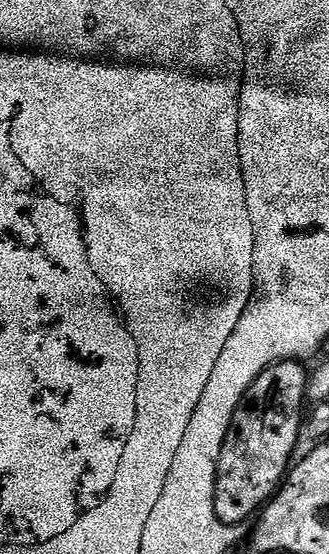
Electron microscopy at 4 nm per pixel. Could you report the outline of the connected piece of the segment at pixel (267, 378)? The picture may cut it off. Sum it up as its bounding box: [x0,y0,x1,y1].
[213,361,306,526]

